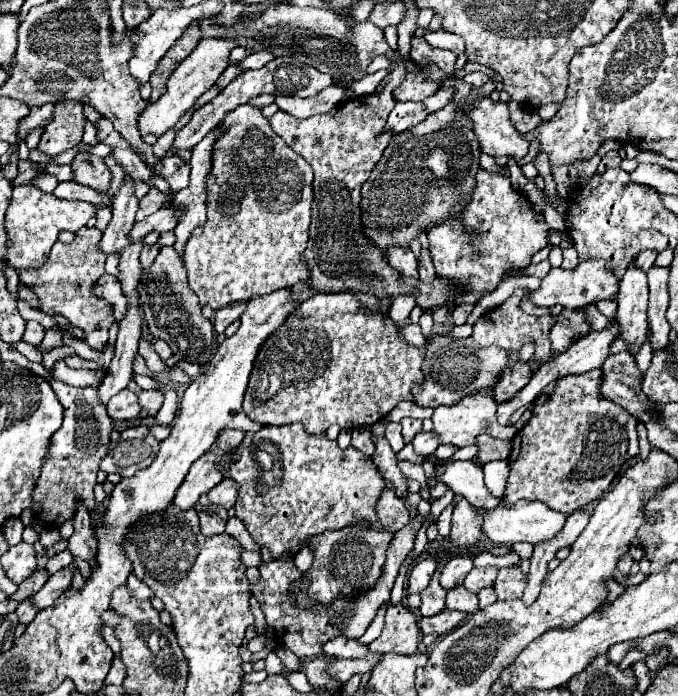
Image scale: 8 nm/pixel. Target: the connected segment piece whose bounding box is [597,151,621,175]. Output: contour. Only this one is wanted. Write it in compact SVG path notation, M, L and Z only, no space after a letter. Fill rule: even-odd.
M609 151L605 157L601 157L601 163L599 163L597 173L601 175L601 173L605 173L609 167L619 167L619 165L621 165L619 153L617 153L617 151Z

